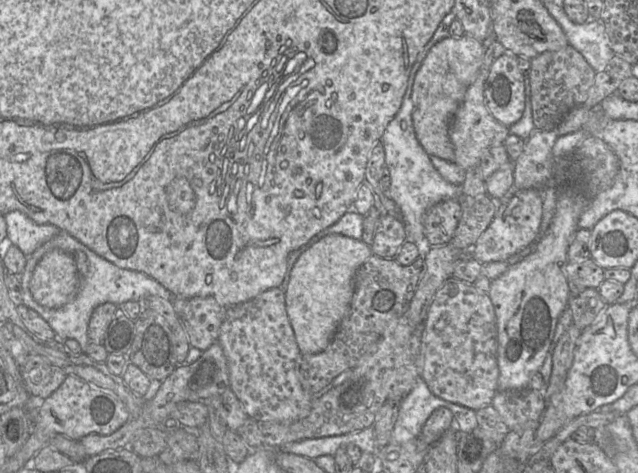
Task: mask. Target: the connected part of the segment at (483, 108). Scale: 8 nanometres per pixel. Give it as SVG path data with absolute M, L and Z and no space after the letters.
M494 34L486 37L482 42L484 55L483 63L475 81L467 89L463 101L457 109L450 125L449 136L454 147L454 163L465 170L479 165L484 154L493 146L502 145L510 134L509 127L505 126L489 112L484 97L484 84L489 75L490 67L495 60L493 45L496 41Z

